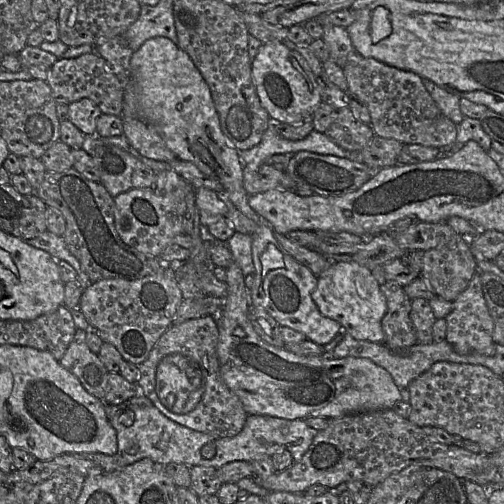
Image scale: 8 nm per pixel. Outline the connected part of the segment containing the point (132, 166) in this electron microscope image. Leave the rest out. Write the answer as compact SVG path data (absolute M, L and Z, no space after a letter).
M101 145L93 151L100 184L114 198L131 189L152 186L156 174L129 152L113 145Z

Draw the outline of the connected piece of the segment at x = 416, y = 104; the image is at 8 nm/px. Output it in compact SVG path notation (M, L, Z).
M358 52L349 55L343 70L348 82L347 92L367 105L376 135L396 139L405 145L449 148L455 144L457 125L443 114L416 73L364 57Z

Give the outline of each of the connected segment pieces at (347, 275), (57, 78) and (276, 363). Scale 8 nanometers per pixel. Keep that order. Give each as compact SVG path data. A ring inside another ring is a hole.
M333 262L318 276L312 299L321 314L339 322L342 329L354 338L384 344L381 322L387 311L387 302L379 283L368 268L355 262Z
M86 53L76 58L59 58L50 68L46 83L49 85L57 104L70 105L81 99L90 99L103 114L121 117L123 114L123 84L107 61L97 53Z
M234 263L226 269L226 275L228 293L224 308L217 316L217 355L224 382L238 396L248 415L266 415L287 420L305 420L309 417L336 419L347 414L391 409L396 402L402 400L400 389L391 374L368 358L338 359L332 357L332 354L300 356L263 341L247 317L250 293L241 269Z

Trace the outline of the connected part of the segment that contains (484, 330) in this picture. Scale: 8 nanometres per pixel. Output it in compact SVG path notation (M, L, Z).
M476 273L467 288L453 301L452 311L445 317L446 338L452 348L461 355L480 354L493 356L495 343L493 341L494 322L488 310L483 295L480 273Z

